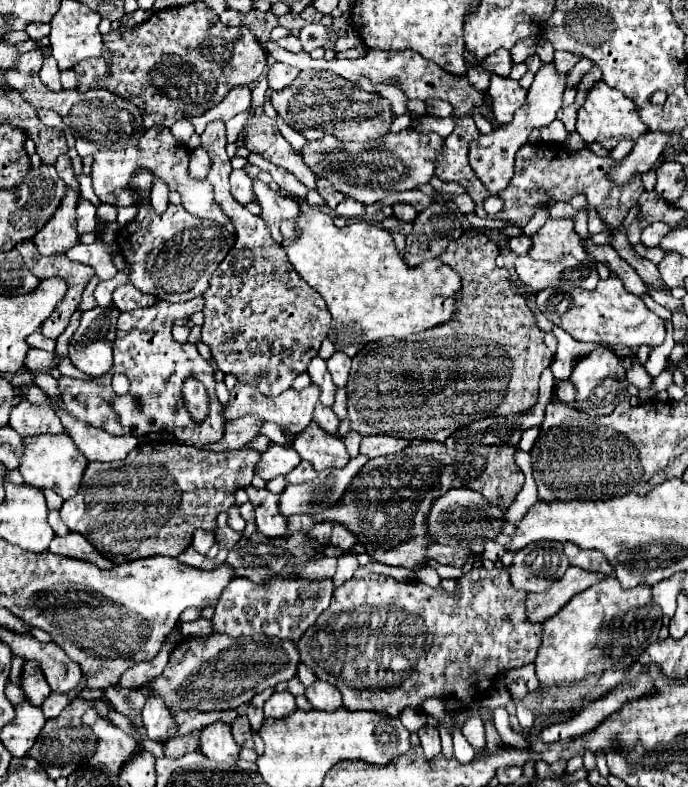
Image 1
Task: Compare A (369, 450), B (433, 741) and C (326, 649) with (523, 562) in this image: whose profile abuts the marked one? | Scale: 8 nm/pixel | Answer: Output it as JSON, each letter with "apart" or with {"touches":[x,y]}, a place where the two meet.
{"A":"apart","B":"apart","C":{"touches":[512,584]}}

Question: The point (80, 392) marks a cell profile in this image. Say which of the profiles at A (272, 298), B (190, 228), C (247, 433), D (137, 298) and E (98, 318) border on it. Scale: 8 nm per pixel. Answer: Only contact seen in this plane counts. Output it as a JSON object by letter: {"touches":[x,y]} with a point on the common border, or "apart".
{"A":{"touches":[204,303]},"B":{"touches":[181,301]},"C":{"touches":[219,440]},"D":{"touches":[139,307]},"E":{"touches":[112,349]}}

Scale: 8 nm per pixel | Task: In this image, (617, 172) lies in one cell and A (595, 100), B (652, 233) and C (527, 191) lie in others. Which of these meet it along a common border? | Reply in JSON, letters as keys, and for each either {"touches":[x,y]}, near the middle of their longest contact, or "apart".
{"A":{"touches":[642,134]},"B":"apart","C":{"touches":[615,181]}}

